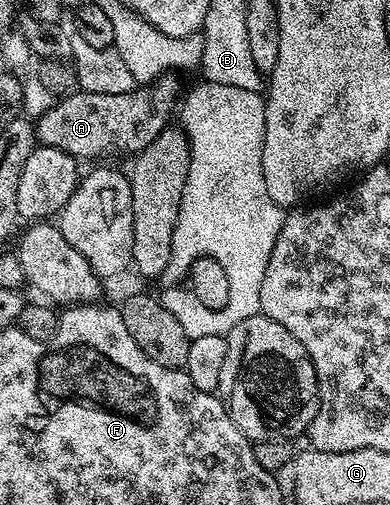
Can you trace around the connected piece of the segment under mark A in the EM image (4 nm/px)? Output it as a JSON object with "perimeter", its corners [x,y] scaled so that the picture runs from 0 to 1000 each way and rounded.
{"perimeter":[[[415,149],[390,162],[387,172],[349,172],[326,186],[238,186],[190,180],[154,196],[138,198],[136,210],[90,240],[90,271],[103,285],[128,287],[151,299],[172,299],[182,309],[259,311],[267,303],[290,303],[303,295],[310,303],[349,307],[377,291],[421,255],[428,253],[433,230],[446,230],[469,192],[469,174],[454,149]]]}

